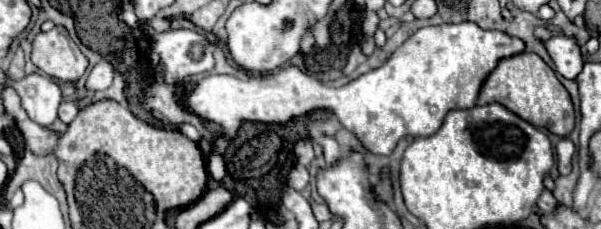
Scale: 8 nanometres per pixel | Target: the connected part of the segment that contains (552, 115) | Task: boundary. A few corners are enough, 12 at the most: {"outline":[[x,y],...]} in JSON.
{"outline":[[535,53],[505,57],[479,105],[501,103],[567,137],[573,103]]}

